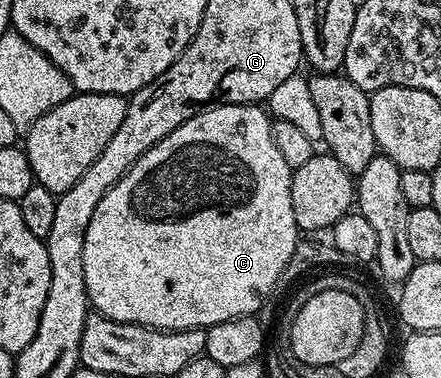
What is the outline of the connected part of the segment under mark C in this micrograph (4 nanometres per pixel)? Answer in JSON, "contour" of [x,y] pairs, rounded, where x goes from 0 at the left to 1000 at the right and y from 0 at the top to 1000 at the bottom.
{"contour":[[[501,272],[449,294],[435,315],[420,320],[410,331],[401,331],[401,341],[392,341],[392,352],[365,362],[365,373],[356,373],[356,384],[347,384],[347,394],[338,394],[329,402],[329,407],[293,444],[283,458],[283,468],[274,468],[274,479],[265,479],[265,489],[256,489],[256,500],[247,500],[247,511],[238,511],[238,521],[229,521],[229,534],[220,540],[220,553],[211,553],[211,574],[202,582],[202,606],[193,606],[193,659],[188,661],[188,677],[193,680],[193,754],[197,757],[197,783],[204,791],[204,810],[213,815],[222,831],[238,836],[240,844],[254,844],[256,849],[299,854],[302,860],[320,860],[322,865],[345,865],[351,876],[426,876],[429,870],[447,870],[449,865],[467,870],[483,860],[501,860],[501,849],[519,849],[537,839],[556,839],[558,833],[587,828],[587,820],[596,812],[596,799],[608,799],[608,794],[615,791],[619,754],[628,754],[628,733],[637,733],[637,712],[646,712],[646,701],[655,701],[655,680],[664,680],[669,646],[676,643],[683,630],[678,598],[664,574],[664,521],[660,519],[660,458],[664,447],[646,426],[646,415],[637,415],[637,394],[628,394],[628,384],[619,373],[617,323],[617,307],[608,302],[594,280],[574,272]]]}

